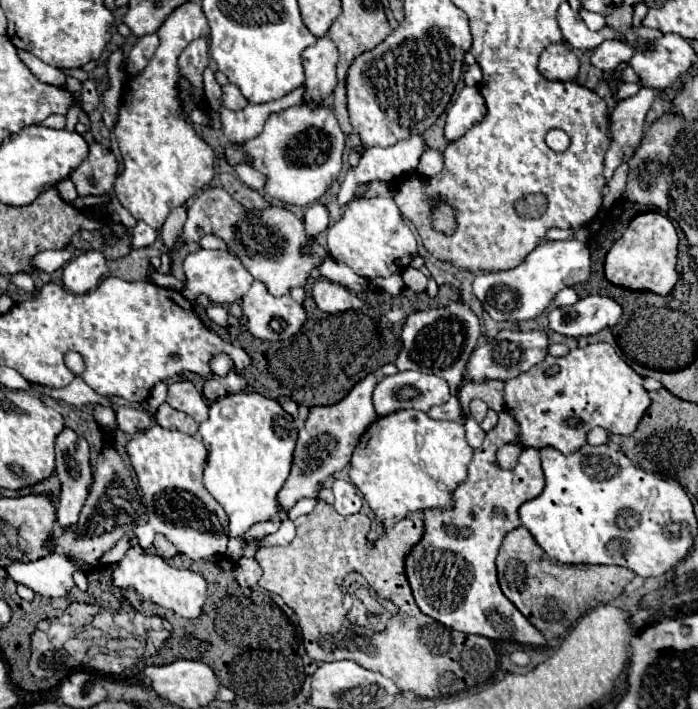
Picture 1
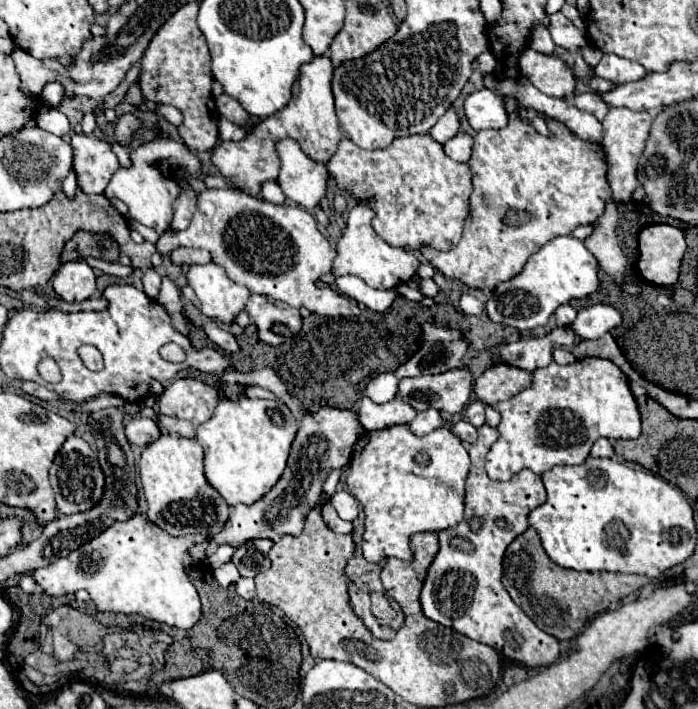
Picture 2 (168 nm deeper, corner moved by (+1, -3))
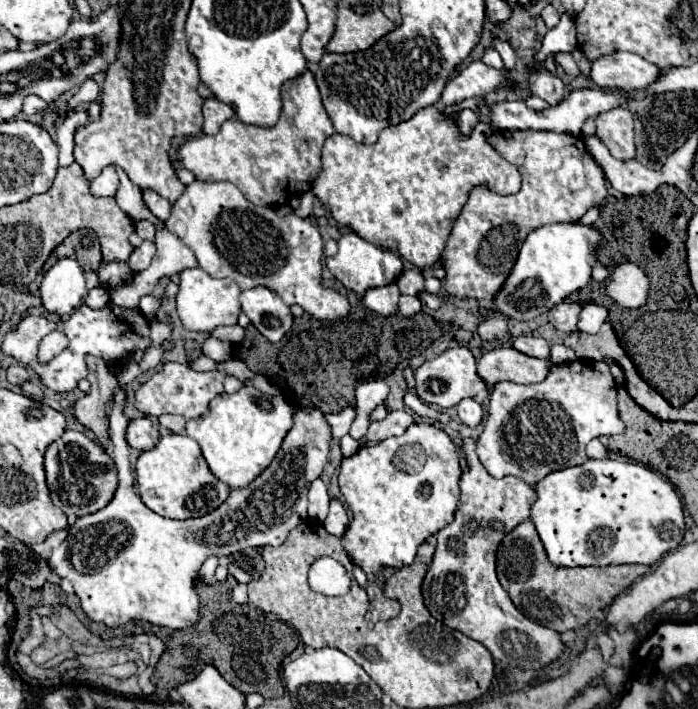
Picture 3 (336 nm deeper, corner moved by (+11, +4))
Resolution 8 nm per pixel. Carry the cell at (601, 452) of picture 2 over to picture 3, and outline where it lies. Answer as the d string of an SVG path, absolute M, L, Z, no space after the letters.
M593 438L593 440L587 444L587 456L589 456L589 458L605 458L605 456L607 456L605 444L603 444L599 438Z

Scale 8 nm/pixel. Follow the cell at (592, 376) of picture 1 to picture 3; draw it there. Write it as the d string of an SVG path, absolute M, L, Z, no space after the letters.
M573 360L565 364L551 364L549 374L543 382L537 384L513 384L499 382L489 394L489 416L483 424L483 432L477 440L477 456L481 464L493 474L493 478L517 476L533 486L545 474L561 470L565 466L577 466L587 460L585 446L591 438L621 434L625 422L617 410L617 382L605 362L595 360Z

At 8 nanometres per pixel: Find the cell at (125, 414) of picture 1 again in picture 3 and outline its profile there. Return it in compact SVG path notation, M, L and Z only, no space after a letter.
M147 416L133 418L127 426L127 444L135 450L149 450L157 444L159 432Z

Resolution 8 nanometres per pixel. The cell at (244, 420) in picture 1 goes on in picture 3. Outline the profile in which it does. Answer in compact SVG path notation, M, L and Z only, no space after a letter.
M243 386L235 394L213 398L203 416L187 422L187 434L197 440L209 470L223 484L245 488L271 464L291 426L293 408L283 396L265 396L257 388Z

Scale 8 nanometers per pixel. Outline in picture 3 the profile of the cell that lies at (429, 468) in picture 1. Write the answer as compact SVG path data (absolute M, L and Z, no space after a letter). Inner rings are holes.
M413 424L401 436L385 438L373 446L361 446L353 456L341 462L339 472L339 488L345 496L345 502L353 510L353 522L349 524L345 536L341 538L341 546L349 552L349 558L363 568L369 580L373 580L381 566L409 566L417 554L417 546L427 540L427 536L435 534L449 522L453 522L455 510L459 506L459 456L451 438L433 424ZM409 446L419 446L425 454L425 464L419 464L419 450L413 448L411 454L405 450L401 460L399 452Z

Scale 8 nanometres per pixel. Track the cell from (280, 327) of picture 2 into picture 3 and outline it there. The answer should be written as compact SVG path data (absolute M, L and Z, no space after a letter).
M255 286L241 292L241 308L253 326L269 340L279 342L291 328L293 314L289 306L265 286Z

